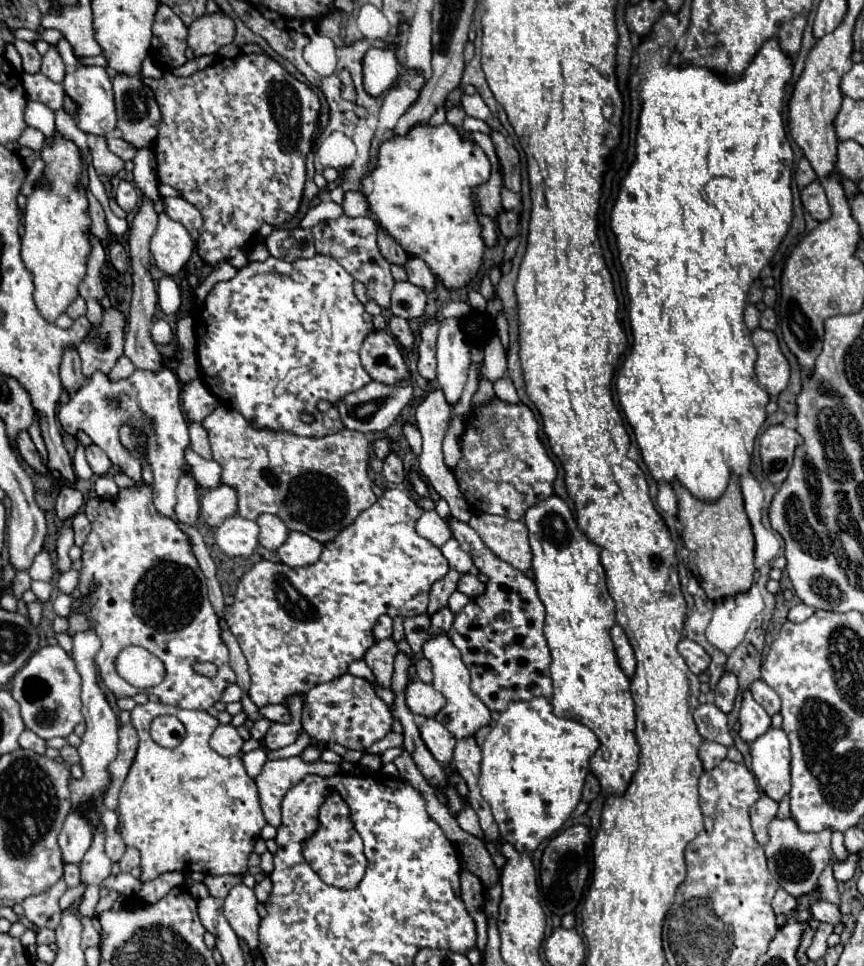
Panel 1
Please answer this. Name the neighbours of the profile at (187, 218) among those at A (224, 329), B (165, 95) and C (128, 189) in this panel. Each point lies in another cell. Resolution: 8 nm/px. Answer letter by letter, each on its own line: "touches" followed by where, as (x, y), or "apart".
A: apart
B: touches (197, 210)
C: apart

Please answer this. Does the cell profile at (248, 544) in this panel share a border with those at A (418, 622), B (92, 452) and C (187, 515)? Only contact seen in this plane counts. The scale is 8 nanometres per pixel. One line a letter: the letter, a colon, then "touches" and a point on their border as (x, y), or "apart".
A: apart
B: apart
C: apart

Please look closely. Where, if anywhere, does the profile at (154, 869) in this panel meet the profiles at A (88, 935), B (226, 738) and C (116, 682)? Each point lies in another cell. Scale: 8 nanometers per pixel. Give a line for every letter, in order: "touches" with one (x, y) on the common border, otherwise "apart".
A: apart
B: touches (215, 750)
C: touches (182, 708)

